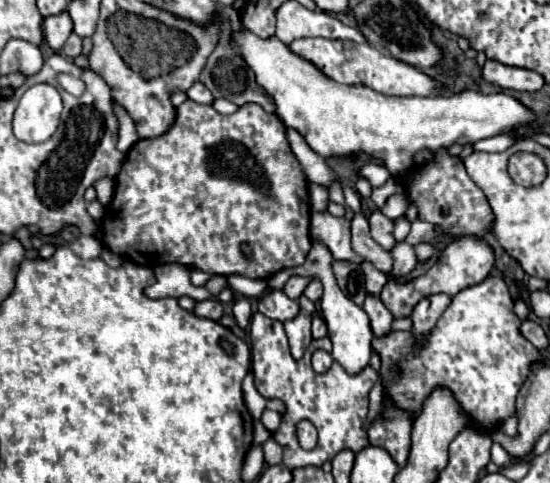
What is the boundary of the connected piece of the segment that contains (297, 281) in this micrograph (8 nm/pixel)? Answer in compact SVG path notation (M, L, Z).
M293 276L293 278L289 278L287 280L287 284L285 284L285 288L283 288L283 292L289 296L289 298L293 298L293 300L297 300L301 294L303 294L303 290L305 290L305 286L311 282L311 278L301 278L301 276Z

